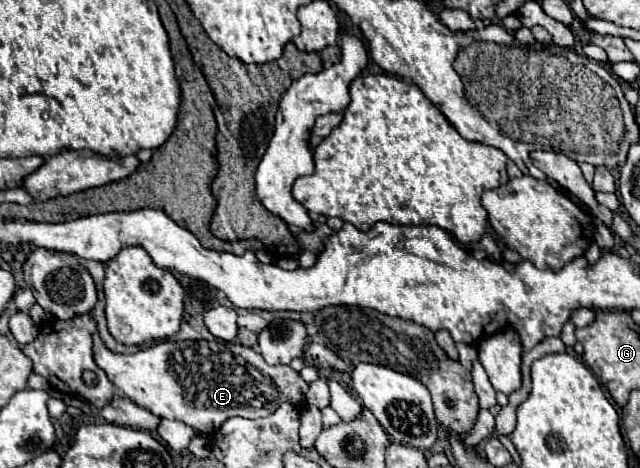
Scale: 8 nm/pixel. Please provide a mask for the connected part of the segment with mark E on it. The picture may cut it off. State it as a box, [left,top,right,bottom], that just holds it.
[94,334,308,434]

